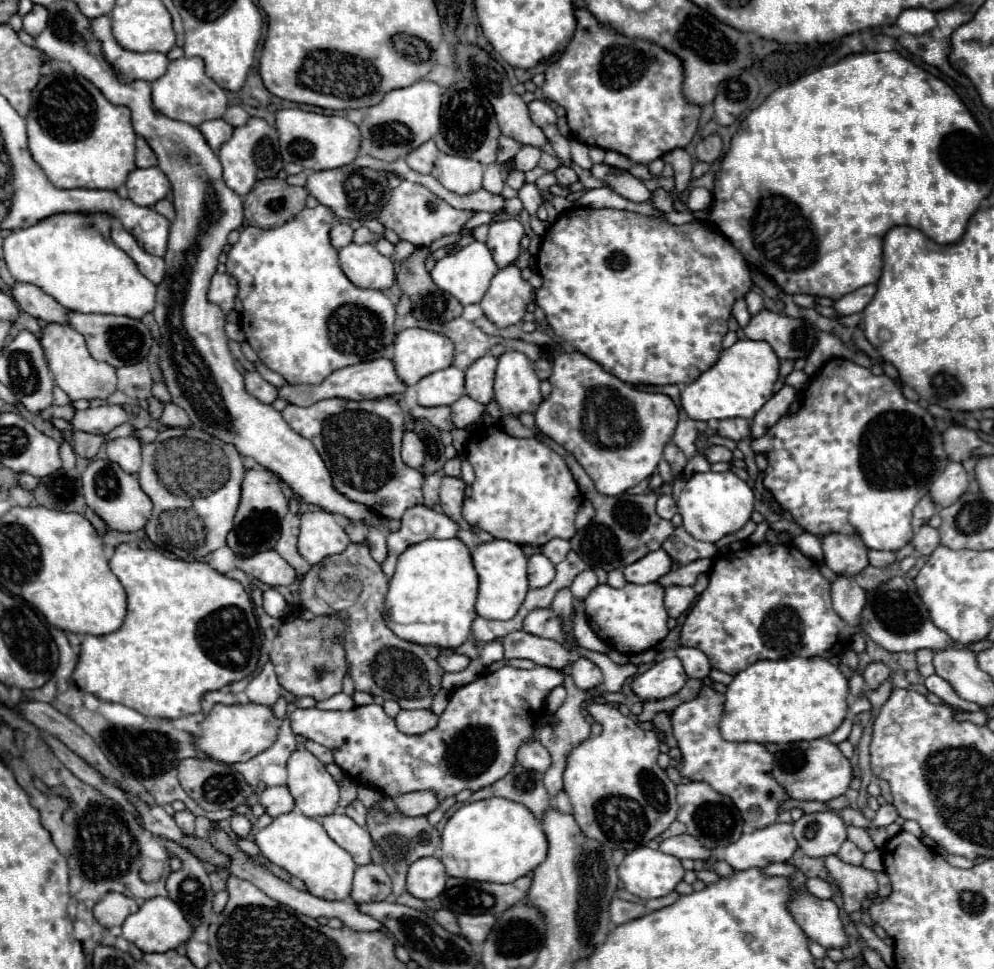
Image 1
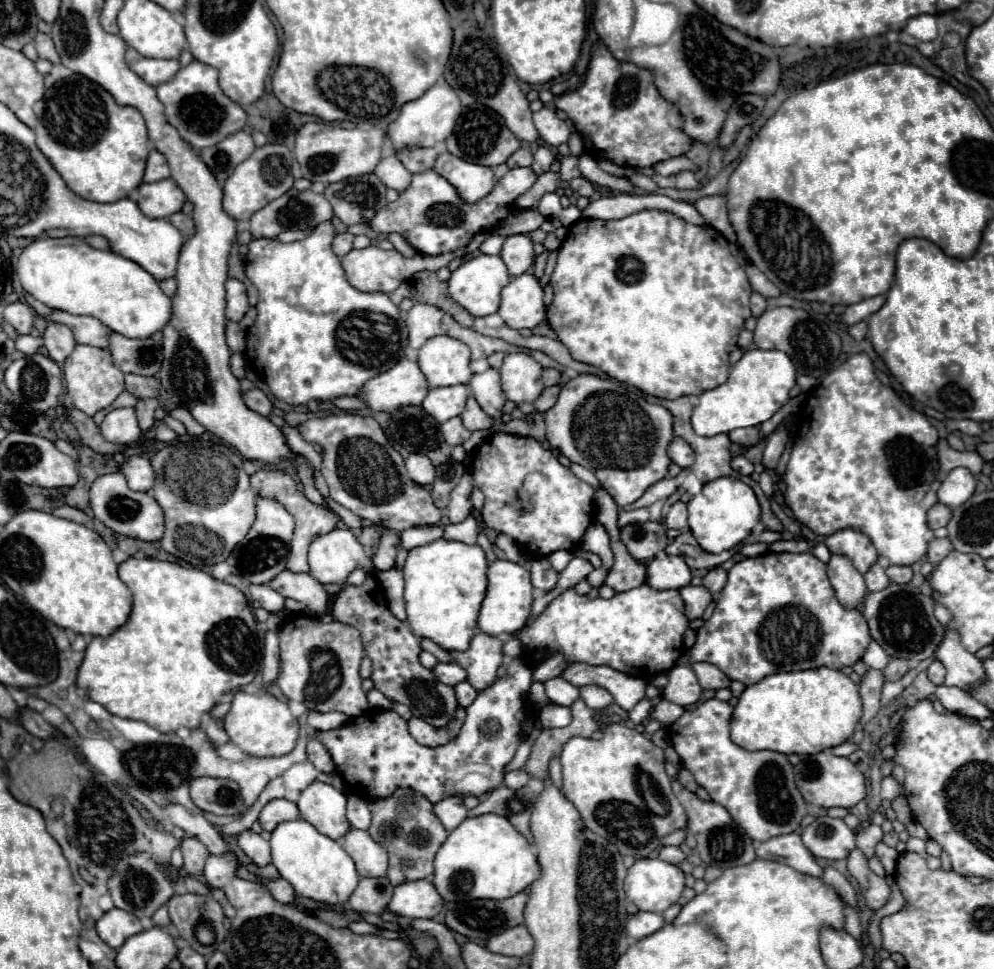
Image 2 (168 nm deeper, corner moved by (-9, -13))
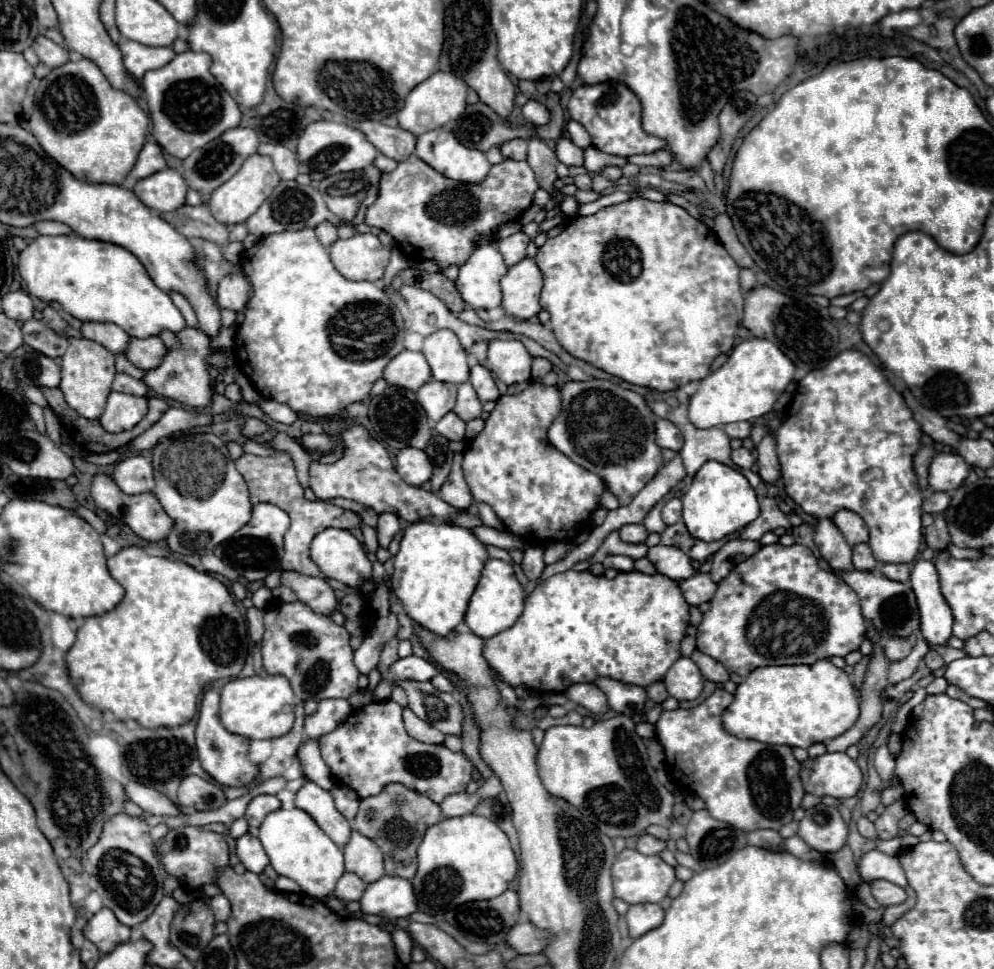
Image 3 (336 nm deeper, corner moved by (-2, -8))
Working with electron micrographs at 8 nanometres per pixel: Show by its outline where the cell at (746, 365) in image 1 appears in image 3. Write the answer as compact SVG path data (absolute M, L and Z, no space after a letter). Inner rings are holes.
M743 341L731 351L729 359L717 371L701 379L701 387L689 399L689 421L699 429L735 421L753 421L773 409L779 395L793 381L793 375L795 365L771 341Z

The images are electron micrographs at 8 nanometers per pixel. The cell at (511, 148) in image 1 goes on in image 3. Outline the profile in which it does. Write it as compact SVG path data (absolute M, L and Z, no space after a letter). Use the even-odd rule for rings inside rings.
M525 139L507 141L505 145L501 145L501 153L503 153L503 157L507 157L507 159L523 161L523 159L527 159L527 141L525 141Z

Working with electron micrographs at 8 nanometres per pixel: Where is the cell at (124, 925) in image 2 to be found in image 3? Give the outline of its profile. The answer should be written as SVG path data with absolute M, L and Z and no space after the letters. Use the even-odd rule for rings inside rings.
M103 907L99 913L95 913L87 921L87 925L83 929L83 935L89 941L93 941L99 947L101 953L109 953L121 941L129 941L131 929L127 925L121 925L111 909Z

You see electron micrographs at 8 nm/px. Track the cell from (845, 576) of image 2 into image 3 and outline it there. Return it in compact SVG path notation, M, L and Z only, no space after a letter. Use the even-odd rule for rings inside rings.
M819 519L815 527L815 545L819 547L821 557L829 563L833 571L853 571L853 549L847 545L831 519Z

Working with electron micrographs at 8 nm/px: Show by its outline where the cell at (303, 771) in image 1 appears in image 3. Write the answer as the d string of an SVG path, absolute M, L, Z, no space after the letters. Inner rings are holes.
M307 781L295 793L295 807L309 813L313 821L321 827L321 831L327 837L331 837L339 847L343 847L345 841L349 841L349 821L337 811L329 791L321 789L319 785L313 785L313 781Z

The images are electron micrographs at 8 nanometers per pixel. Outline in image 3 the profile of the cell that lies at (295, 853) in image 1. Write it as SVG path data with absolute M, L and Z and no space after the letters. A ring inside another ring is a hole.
M277 809L269 813L269 817L259 827L259 841L263 843L273 869L283 877L293 879L303 893L315 899L331 895L345 871L341 849L301 809Z

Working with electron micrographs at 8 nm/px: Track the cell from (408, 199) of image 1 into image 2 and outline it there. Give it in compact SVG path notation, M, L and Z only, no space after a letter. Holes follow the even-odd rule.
M512 168L506 176L502 176L496 182L494 190L486 198L474 204L466 204L458 196L456 188L446 178L436 174L434 170L412 174L410 186L400 192L396 202L386 204L384 210L380 210L376 218L372 218L370 226L376 234L398 232L420 254L438 256L438 254L446 254L452 250L460 250L468 246L468 242L478 232L490 232L496 226L500 226L506 218L520 212L516 206L516 198L522 196L536 182L536 178L538 176L532 168Z

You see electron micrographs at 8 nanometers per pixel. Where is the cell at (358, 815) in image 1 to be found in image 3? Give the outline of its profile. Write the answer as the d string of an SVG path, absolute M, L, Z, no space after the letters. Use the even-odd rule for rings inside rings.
M333 787L331 789L331 795L335 799L335 807L339 809L339 813L345 817L345 819L353 819L359 811L359 797L353 789L349 787Z

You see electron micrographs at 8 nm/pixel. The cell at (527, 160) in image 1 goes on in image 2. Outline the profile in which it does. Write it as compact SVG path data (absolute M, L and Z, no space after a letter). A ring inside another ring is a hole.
M538 146L538 150L534 152L532 170L536 174L544 174L544 172L548 172L552 168L552 162L554 162L554 154L546 146Z

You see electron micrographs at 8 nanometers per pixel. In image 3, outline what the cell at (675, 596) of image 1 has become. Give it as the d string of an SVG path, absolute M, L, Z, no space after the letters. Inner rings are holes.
M695 573L693 577L689 577L689 579L683 579L681 583L679 583L679 587L681 587L681 591L683 591L683 597L685 597L685 601L689 603L689 605L701 605L701 603L705 603L705 601L709 601L711 597L713 597L713 593L715 593L715 589L717 589L717 585L709 579L709 575L705 575L705 573Z

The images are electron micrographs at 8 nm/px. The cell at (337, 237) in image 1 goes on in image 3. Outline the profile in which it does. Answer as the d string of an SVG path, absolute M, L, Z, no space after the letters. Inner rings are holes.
M321 223L321 225L315 227L315 231L317 231L317 239L323 247L329 247L339 239L337 237L337 227L333 227L331 223Z

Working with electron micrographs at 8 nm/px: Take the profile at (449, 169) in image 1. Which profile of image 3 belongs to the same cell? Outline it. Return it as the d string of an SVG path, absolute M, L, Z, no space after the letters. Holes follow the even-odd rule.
M435 129L417 137L415 155L441 175L461 183L481 183L491 169L485 153L465 149L449 129Z

